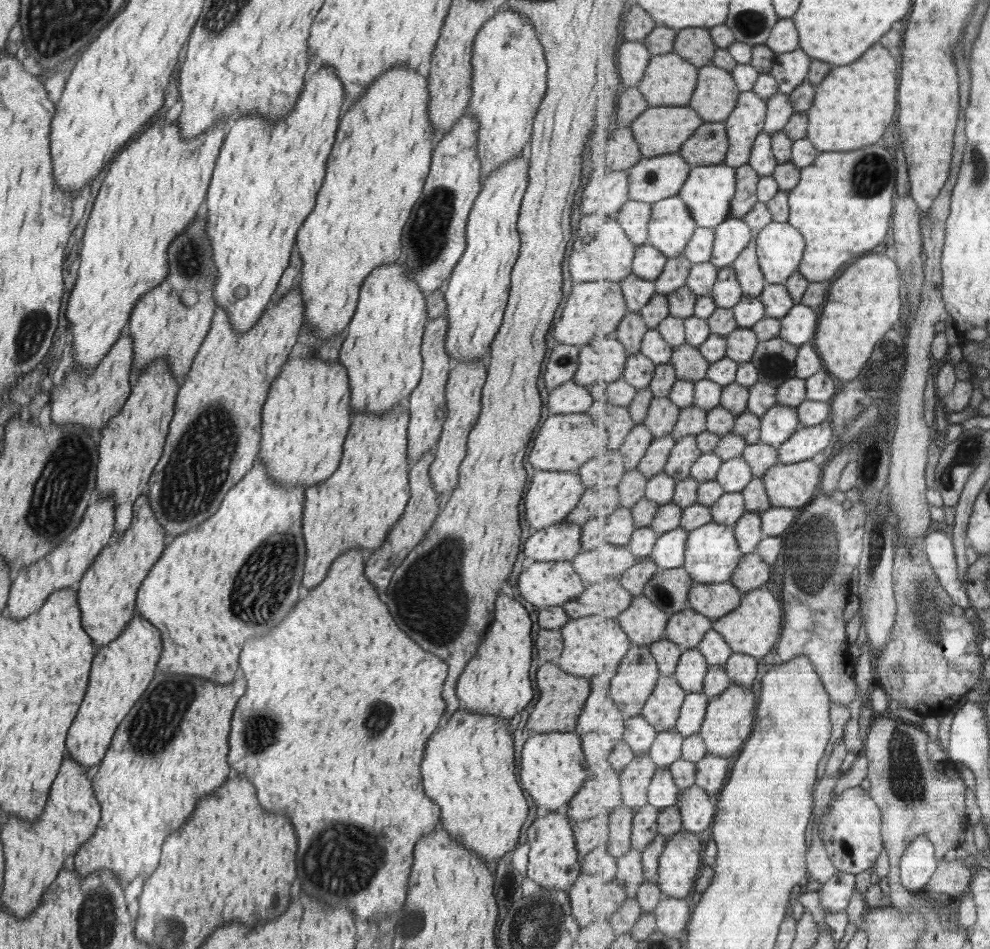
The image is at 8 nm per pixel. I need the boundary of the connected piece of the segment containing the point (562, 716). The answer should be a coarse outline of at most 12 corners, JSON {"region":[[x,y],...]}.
{"region":[[539,666],[526,728],[574,732],[591,693],[585,678]]}

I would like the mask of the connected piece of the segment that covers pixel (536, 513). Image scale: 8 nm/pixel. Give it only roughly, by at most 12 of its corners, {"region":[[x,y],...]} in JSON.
{"region":[[535,469],[524,496],[532,531],[592,497],[577,472]]}

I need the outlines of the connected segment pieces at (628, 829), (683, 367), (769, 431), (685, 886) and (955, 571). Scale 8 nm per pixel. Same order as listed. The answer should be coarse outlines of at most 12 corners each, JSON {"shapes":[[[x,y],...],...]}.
{"shapes":[[[625,804],[611,814],[609,851],[620,859],[635,850],[637,809]],[[676,346],[681,380],[709,378],[713,366],[701,347]],[[798,407],[763,416],[763,443],[779,447],[807,425]],[[688,828],[669,839],[659,885],[670,897],[694,893],[702,842]],[[944,530],[927,536],[927,553],[948,592],[972,608],[961,580],[955,538]]]}

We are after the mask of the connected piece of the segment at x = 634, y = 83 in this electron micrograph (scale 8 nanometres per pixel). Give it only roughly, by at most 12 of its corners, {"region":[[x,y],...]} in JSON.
{"region":[[625,40],[619,50],[623,81],[638,87],[655,54],[643,41]]}

